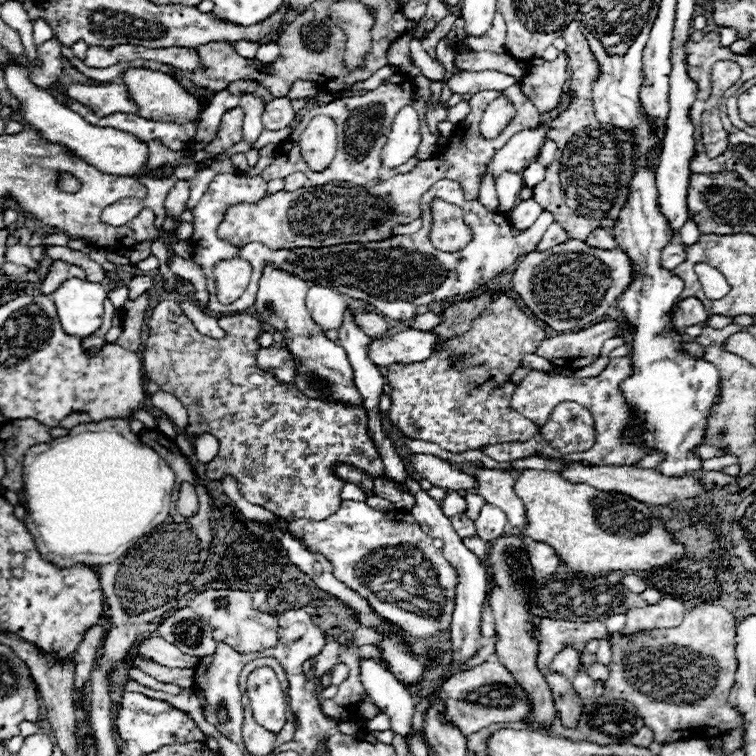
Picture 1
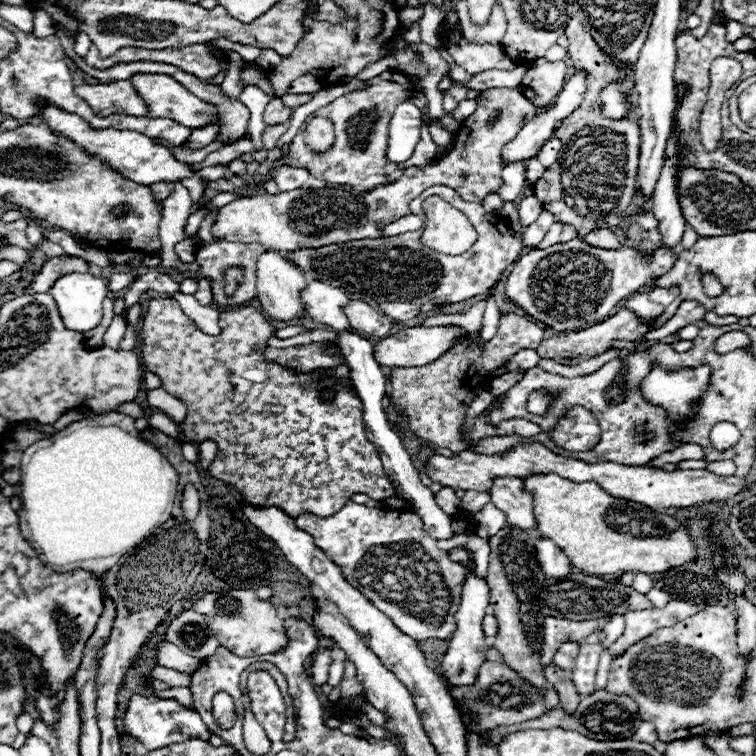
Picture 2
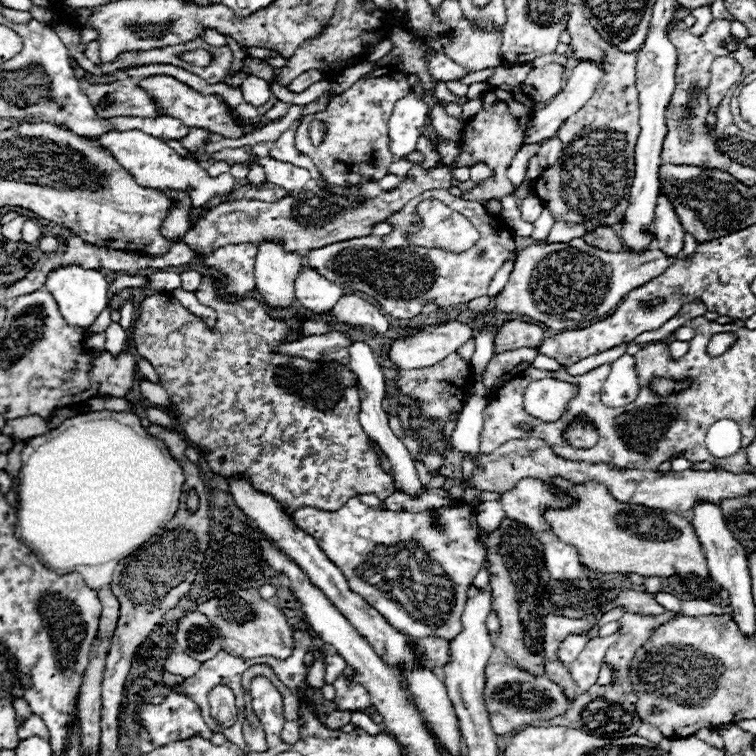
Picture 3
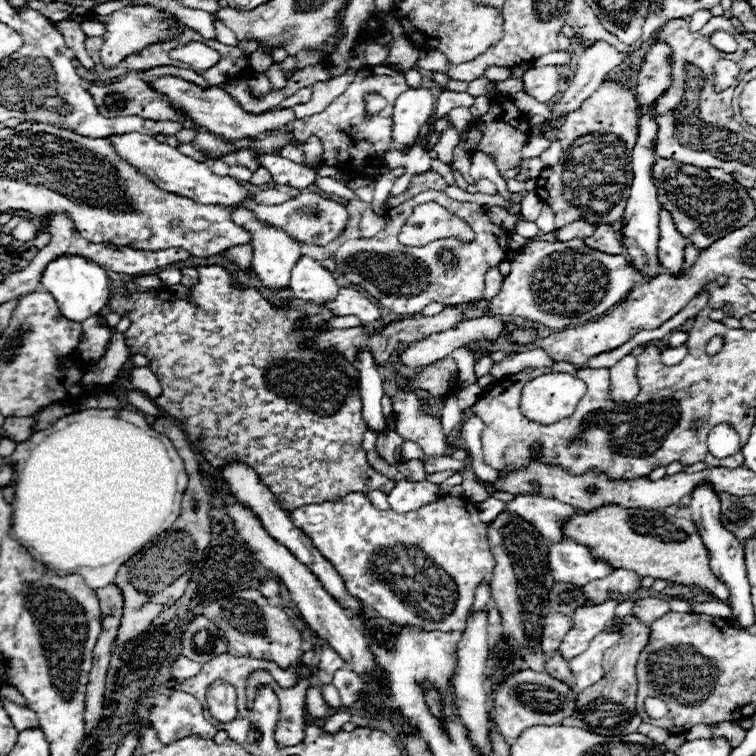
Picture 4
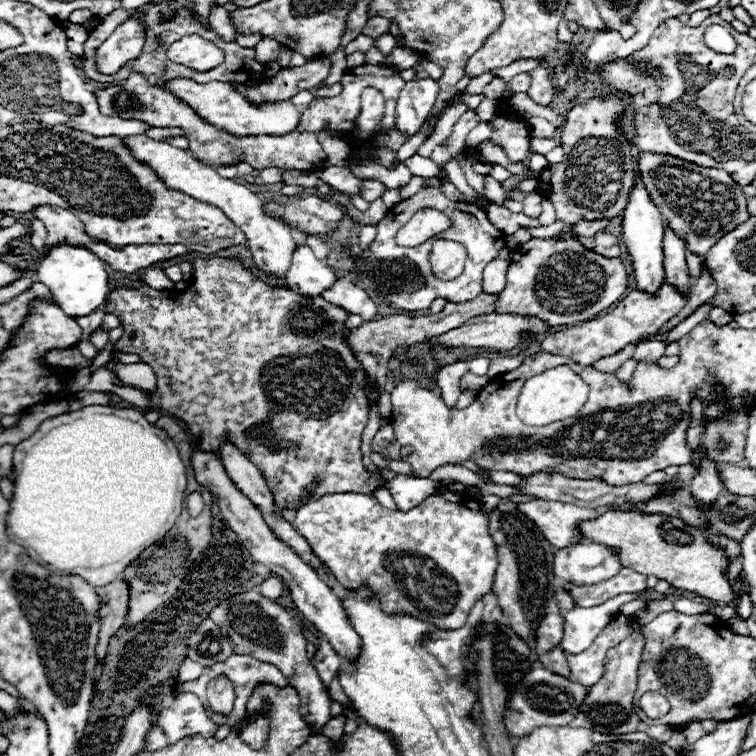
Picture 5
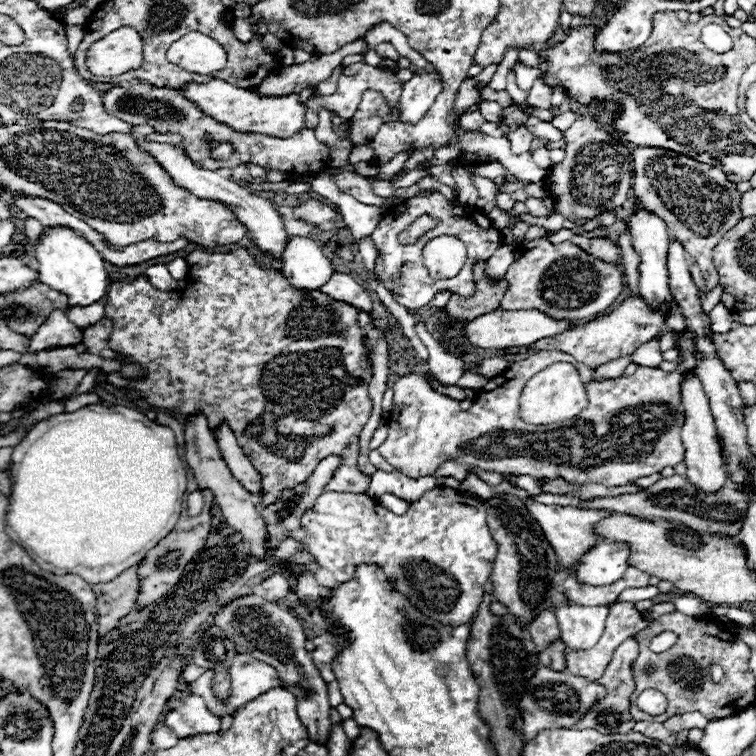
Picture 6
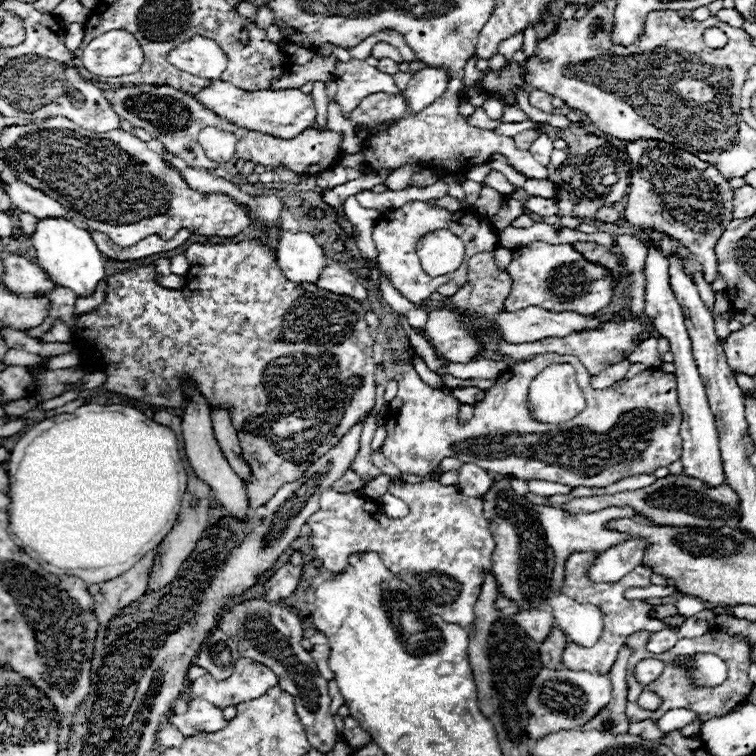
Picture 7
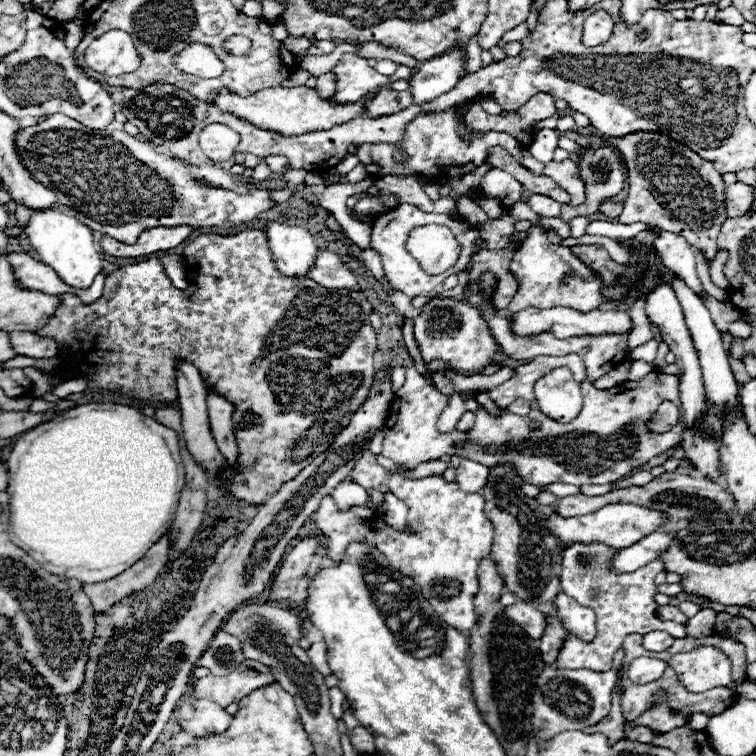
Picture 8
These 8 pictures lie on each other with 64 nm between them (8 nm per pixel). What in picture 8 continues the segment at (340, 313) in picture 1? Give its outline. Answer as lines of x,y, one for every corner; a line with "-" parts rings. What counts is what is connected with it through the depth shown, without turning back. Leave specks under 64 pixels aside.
266,222
264,234
272,252
274,266
286,276
306,274
316,256
312,234
302,226
288,226
284,222

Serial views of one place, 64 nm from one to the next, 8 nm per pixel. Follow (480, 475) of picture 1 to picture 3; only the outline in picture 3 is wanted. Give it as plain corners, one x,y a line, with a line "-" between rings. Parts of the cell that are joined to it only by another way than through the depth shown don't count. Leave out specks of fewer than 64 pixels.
536,478
520,480
520,484
514,490
502,494
500,502
504,506
506,516
518,520
520,524
528,524
528,528
536,532
550,532
550,524
544,520
544,512
548,508
566,508

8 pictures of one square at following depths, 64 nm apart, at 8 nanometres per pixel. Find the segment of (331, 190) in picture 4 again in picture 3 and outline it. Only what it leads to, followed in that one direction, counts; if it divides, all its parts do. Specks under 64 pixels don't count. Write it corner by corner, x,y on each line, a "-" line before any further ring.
298,120
274,142
270,154
272,154
272,158
276,158
276,160
286,160
286,162
292,162
292,164
296,164
296,166
302,166
302,168
310,170
310,172
312,172
312,178
318,180
320,187
327,188
329,183
320,176
320,172
316,170
316,166
312,164
312,160
310,160
306,154
302,154
302,152
296,150
296,144
294,144
296,126
298,126

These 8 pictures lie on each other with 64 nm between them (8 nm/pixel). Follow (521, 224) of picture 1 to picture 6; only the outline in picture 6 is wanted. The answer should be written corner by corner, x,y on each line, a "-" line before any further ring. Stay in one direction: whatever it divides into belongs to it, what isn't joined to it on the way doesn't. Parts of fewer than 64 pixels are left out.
528,198
524,204
532,216
546,216
548,214
548,208
540,198

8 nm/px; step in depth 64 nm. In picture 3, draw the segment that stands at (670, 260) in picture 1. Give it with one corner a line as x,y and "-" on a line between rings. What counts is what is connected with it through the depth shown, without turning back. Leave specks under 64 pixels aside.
574,238
568,244
536,242
518,252
514,270
512,270
506,286
494,298
494,310
528,316
528,318
538,320
538,322
546,324
548,328
560,330
560,332
566,328
584,328
588,322
608,316
628,296
630,290
646,284
646,280
652,280
654,276
660,276
668,266
670,266
670,260
658,248
652,248
644,254
634,254
630,250
604,252
594,246
588,246
582,238

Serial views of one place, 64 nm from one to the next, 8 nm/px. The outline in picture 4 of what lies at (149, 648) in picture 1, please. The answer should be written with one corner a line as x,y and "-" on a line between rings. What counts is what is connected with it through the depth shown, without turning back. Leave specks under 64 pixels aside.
180,656
180,658
174,662
174,666
172,666
172,674
174,674
176,680
184,682
186,678
192,678
194,674
198,674
200,668
202,668
202,666
198,666
194,660
190,660
190,658
186,658
186,656

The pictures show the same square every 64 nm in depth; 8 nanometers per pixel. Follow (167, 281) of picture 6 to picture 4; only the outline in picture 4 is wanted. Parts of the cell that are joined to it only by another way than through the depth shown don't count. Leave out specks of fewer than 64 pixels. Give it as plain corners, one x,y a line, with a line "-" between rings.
158,274
138,276
138,278
134,278
134,284
142,286
142,288
152,288
152,290
160,290
160,288
164,288
164,286
162,286
162,280
158,278

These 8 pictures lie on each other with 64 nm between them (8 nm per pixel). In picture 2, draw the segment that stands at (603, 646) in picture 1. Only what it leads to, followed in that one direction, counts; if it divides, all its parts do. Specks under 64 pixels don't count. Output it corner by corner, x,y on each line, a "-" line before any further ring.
604,649
599,659
599,665
595,680
595,690
606,688
612,659
613,658
609,652
609,649

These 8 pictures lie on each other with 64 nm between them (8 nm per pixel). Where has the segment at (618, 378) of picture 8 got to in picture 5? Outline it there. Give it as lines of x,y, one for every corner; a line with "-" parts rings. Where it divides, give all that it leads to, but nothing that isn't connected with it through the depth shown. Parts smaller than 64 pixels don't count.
632,344
630,348
624,348
622,352
618,352
618,356
610,356
610,358
602,358
598,364
594,364
594,368
596,370
600,370
600,372
606,372
606,374
614,374
628,358
632,358
632,354
634,354
634,348
636,348
636,344

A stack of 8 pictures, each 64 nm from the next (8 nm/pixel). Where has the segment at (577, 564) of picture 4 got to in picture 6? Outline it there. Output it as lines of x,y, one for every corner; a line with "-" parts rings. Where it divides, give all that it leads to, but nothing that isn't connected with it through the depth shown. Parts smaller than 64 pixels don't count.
602,542
600,548
592,548
582,554
578,580
584,584
612,584
628,570
630,546
622,542

